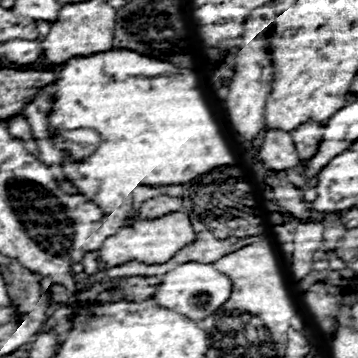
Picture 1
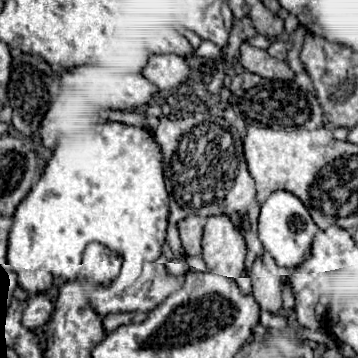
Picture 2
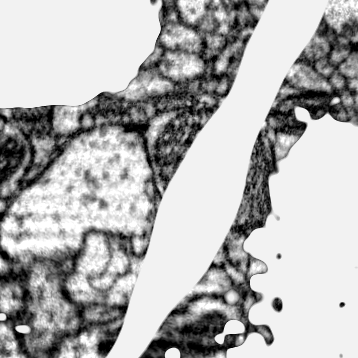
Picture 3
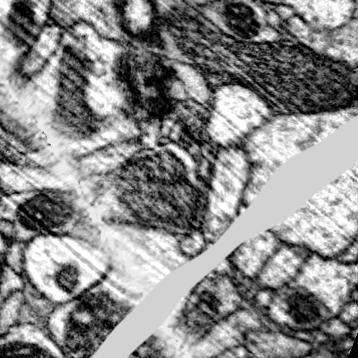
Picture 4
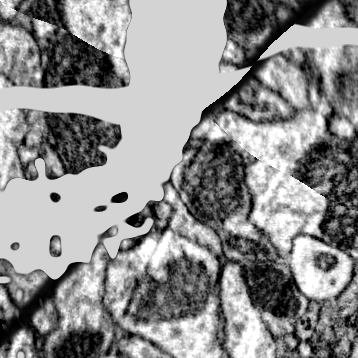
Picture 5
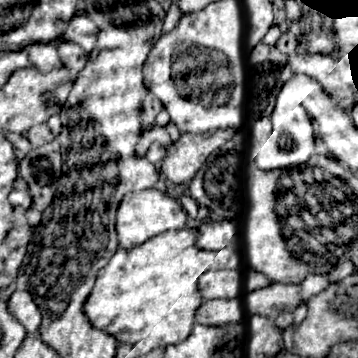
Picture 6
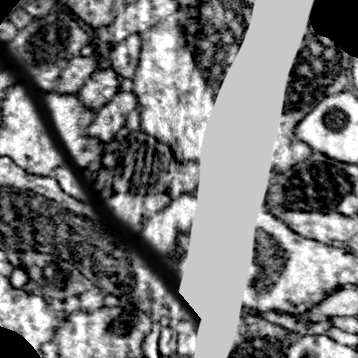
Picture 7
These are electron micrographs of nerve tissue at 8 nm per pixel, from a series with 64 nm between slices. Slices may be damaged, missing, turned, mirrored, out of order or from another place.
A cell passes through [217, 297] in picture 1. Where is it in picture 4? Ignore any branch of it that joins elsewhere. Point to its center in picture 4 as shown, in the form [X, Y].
[59, 267]

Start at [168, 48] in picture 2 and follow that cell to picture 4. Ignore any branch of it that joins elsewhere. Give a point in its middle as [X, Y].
[283, 264]

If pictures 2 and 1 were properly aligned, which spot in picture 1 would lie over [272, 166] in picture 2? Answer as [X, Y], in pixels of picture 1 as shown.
[246, 267]

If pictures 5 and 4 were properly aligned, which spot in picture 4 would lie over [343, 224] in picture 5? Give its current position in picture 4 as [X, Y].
[100, 310]

